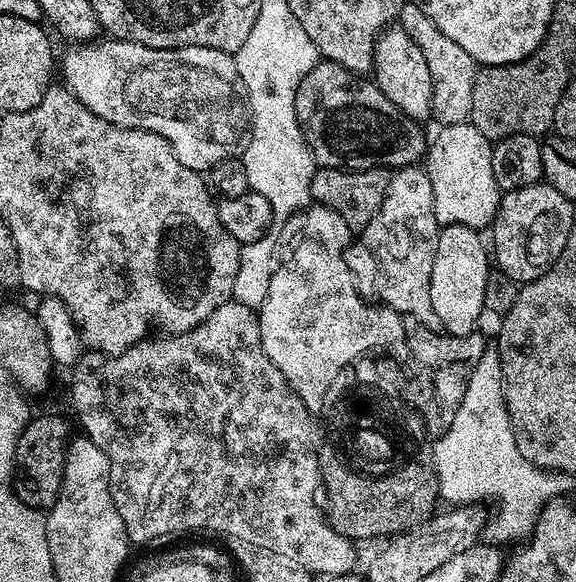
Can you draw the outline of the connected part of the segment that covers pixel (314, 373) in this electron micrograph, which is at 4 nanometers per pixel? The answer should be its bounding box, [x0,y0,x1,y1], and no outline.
[260,204,408,412]

